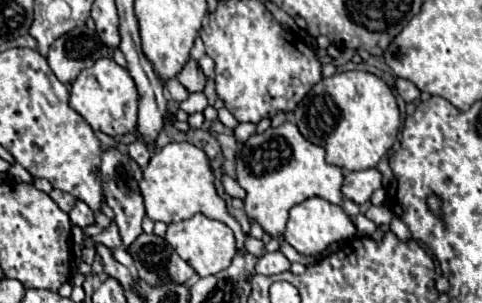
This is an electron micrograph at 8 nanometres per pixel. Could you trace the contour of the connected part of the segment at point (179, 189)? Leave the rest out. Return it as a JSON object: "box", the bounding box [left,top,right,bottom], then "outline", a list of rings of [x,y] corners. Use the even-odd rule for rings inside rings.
{"box":[139,142,243,248],"outline":[[[189,142],[167,144],[157,154],[151,156],[151,162],[149,162],[147,170],[143,172],[143,182],[139,186],[141,186],[141,194],[145,198],[147,216],[151,220],[155,220],[155,222],[161,220],[165,224],[171,224],[171,222],[187,220],[187,218],[195,216],[197,212],[201,212],[209,218],[225,222],[233,230],[237,246],[243,248],[243,230],[241,230],[239,222],[229,214],[225,200],[217,194],[215,176],[209,166],[209,158],[201,148],[197,148]]]}

